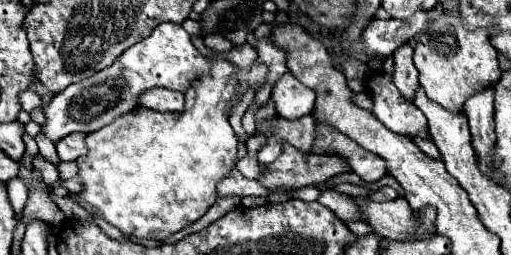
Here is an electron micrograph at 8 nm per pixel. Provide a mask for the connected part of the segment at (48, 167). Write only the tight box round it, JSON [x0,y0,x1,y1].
[32,153,59,185]

